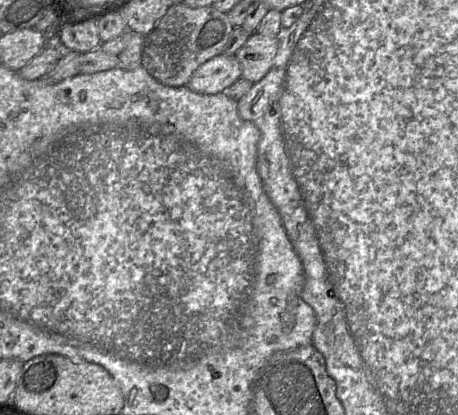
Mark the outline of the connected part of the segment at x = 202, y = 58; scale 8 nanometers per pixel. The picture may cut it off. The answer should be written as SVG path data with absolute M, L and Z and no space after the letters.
M183 2L171 4L144 38L141 66L164 86L187 86L192 74L201 64L222 54L233 28L228 15L213 6L190 8Z

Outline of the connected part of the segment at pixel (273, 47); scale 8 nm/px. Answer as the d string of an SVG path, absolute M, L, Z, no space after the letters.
M257 32L251 34L236 52L242 69L242 78L259 82L271 69L279 47L279 38L264 36Z

